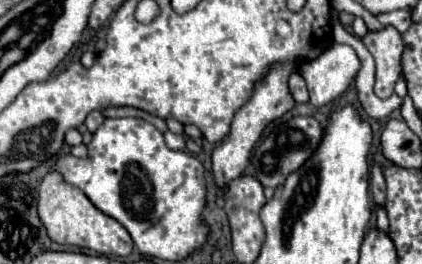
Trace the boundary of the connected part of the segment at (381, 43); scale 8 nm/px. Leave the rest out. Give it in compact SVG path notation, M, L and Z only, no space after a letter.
M387 26L381 32L367 32L361 40L375 58L375 94L379 98L389 98L403 72L401 54L405 46L401 34L393 26Z

